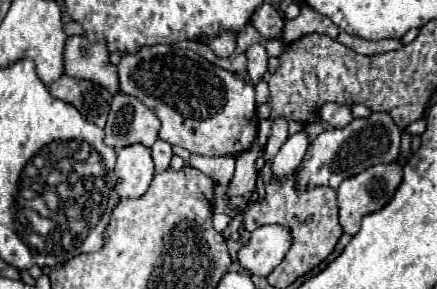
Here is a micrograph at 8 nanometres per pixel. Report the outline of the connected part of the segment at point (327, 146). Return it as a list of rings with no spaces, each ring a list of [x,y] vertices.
[[[372,113],[368,119],[354,119],[342,129],[330,129],[320,133],[310,145],[296,171],[296,189],[306,191],[310,187],[328,185],[338,189],[338,185],[358,175],[360,171],[374,167],[376,163],[392,163],[400,151],[400,129],[394,125],[388,113]]]

